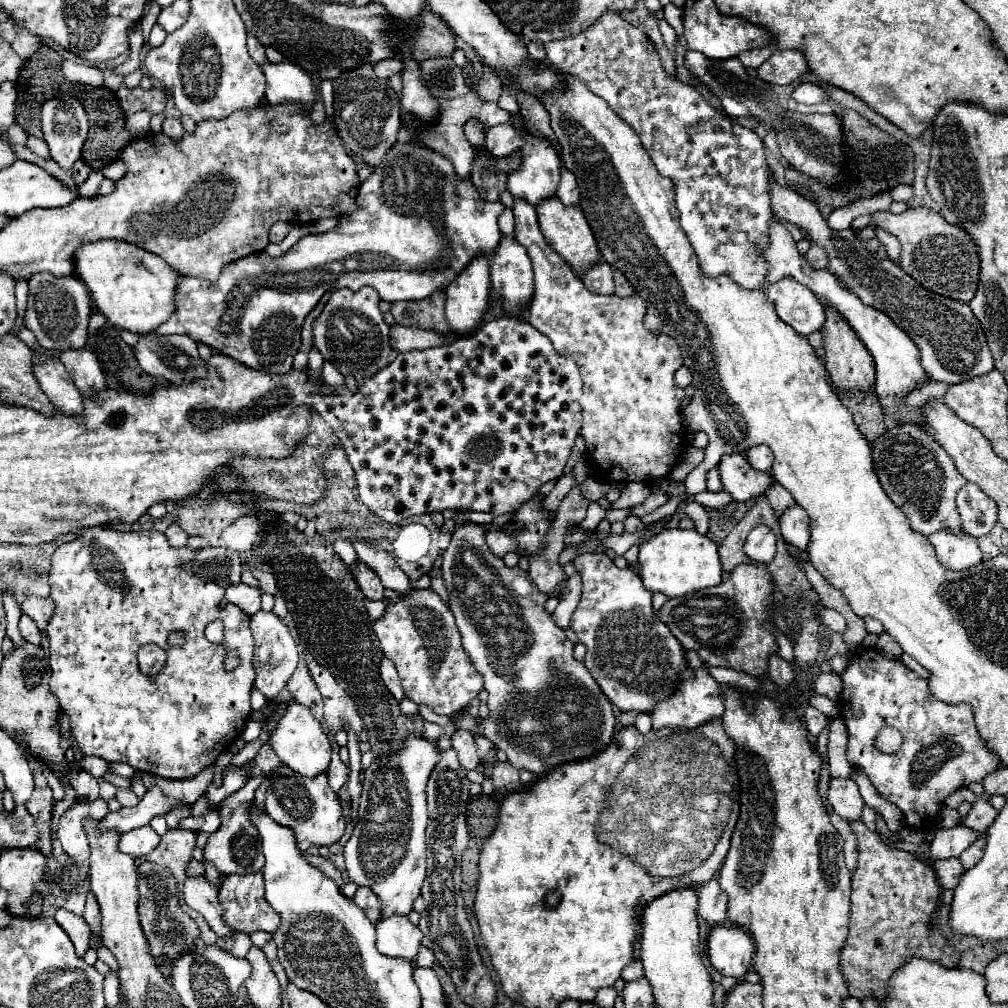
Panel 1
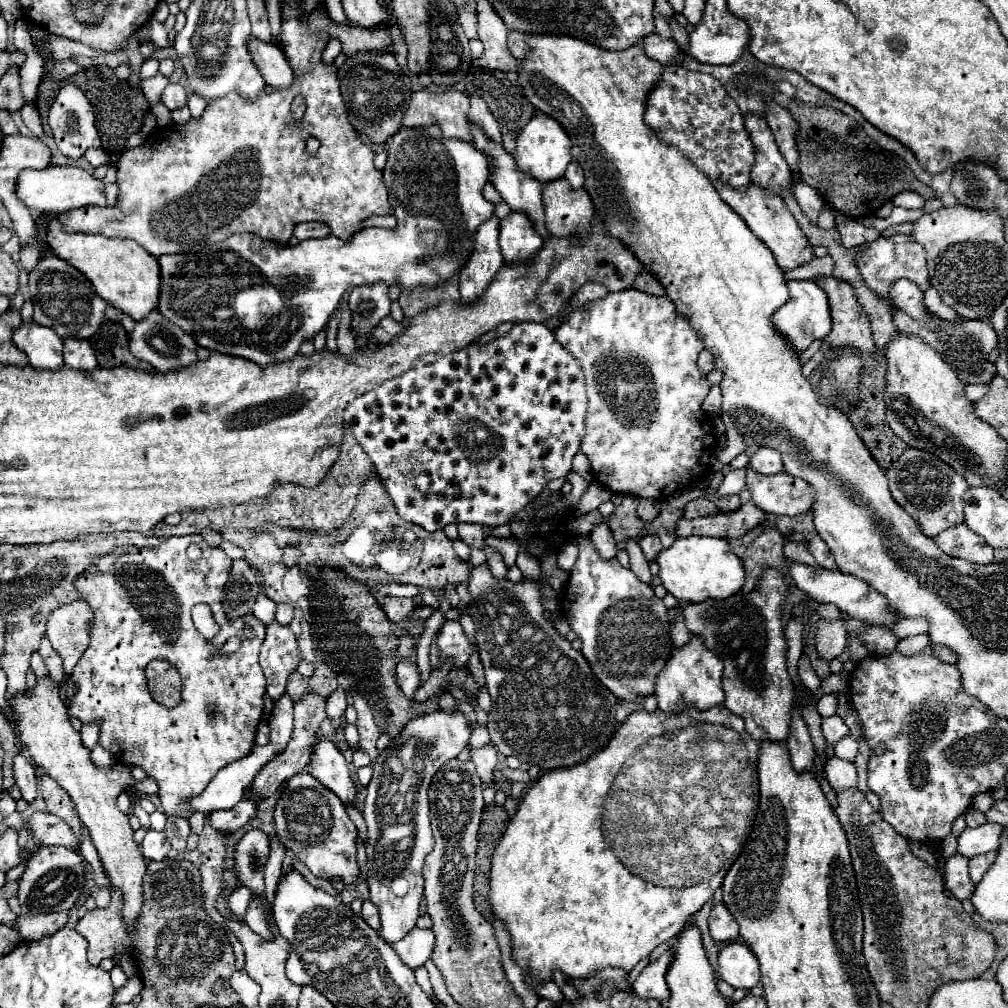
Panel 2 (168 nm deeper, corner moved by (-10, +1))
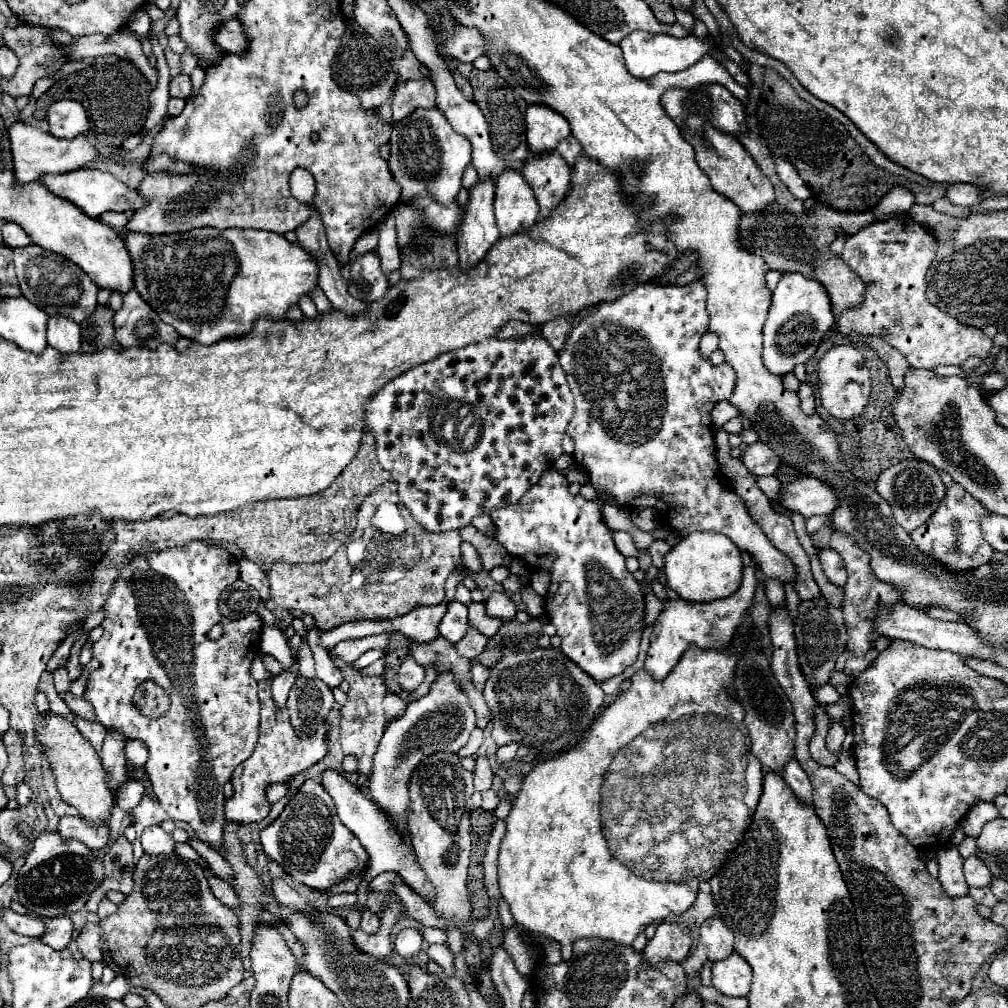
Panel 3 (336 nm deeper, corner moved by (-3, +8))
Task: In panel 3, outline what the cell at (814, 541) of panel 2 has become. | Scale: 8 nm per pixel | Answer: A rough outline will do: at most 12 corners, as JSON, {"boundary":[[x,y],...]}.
{"boundary":[[821,548],[819,562],[829,582],[845,588],[847,572],[835,550]]}

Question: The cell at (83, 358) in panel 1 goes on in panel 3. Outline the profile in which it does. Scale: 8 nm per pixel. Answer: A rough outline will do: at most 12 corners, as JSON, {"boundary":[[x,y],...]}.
{"boundary":[[49,316],[47,342],[63,354],[81,350],[79,324]]}

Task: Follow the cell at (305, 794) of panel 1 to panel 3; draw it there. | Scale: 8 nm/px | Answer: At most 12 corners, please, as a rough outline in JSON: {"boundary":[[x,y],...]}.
{"boundary":[[307,780],[261,830],[267,858],[327,890],[369,860]]}

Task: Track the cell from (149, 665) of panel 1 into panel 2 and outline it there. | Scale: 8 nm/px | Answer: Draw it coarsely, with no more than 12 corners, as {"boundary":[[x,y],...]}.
{"boundary":[[164,659],[148,663],[146,679],[158,703],[180,701],[180,673]]}

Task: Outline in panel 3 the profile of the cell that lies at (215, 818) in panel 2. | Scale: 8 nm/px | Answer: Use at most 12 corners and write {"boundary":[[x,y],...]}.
{"boundary":[[259,682],[261,740],[235,768],[227,820],[269,814],[267,786],[287,782],[329,752],[329,724],[301,740],[289,710]]}

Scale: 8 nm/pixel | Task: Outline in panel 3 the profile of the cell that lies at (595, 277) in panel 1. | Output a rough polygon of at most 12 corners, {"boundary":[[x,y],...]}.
{"boundary":[[559,316],[543,324],[543,336],[559,352],[571,322]]}

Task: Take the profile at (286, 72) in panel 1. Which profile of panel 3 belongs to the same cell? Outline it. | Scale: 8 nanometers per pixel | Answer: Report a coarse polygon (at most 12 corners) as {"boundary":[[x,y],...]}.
{"boundary":[[237,18],[217,28],[217,46],[231,54],[247,48]]}

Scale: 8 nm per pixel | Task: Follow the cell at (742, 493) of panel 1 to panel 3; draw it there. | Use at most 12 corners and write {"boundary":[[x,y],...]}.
{"boundary":[[805,476],[781,484],[779,504],[805,518],[831,516],[839,496]]}

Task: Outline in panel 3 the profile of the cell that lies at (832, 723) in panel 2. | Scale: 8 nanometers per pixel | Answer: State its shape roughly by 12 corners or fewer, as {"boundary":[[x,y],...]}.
{"boundary":[[833,722],[827,734],[829,752],[841,750],[845,730],[841,722]]}

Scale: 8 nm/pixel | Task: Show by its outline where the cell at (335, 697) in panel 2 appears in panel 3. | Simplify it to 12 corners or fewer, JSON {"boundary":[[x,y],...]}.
{"boundary":[[371,649],[354,661],[357,668],[365,668],[381,659],[382,649]]}

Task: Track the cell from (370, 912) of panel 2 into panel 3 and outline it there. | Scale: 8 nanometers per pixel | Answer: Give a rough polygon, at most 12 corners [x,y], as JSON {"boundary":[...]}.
{"boundary":[[363,910],[361,926],[367,934],[377,934],[379,918],[371,910]]}

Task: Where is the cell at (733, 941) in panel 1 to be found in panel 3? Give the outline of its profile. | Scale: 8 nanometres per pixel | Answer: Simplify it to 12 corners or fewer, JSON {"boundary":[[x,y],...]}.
{"boundary":[[733,952],[713,964],[713,986],[747,996],[751,966]]}

